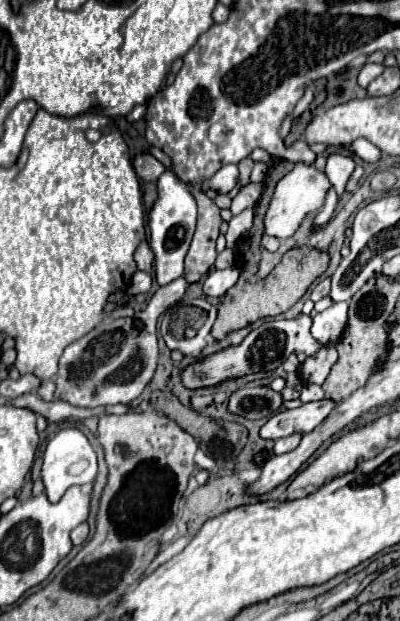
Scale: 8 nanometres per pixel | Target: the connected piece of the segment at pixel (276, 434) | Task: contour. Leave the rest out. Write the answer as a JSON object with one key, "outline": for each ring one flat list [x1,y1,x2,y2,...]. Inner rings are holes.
{"outline":[[320,400,320,402,310,402,302,404,296,410,282,410,274,414,262,428,260,436,264,440,278,440,290,434,306,434,312,432,330,412,332,412,334,402]]}

